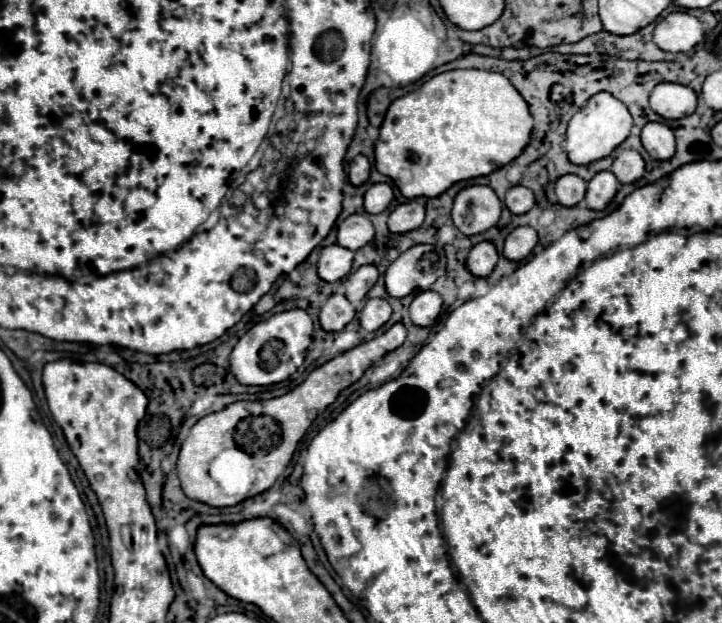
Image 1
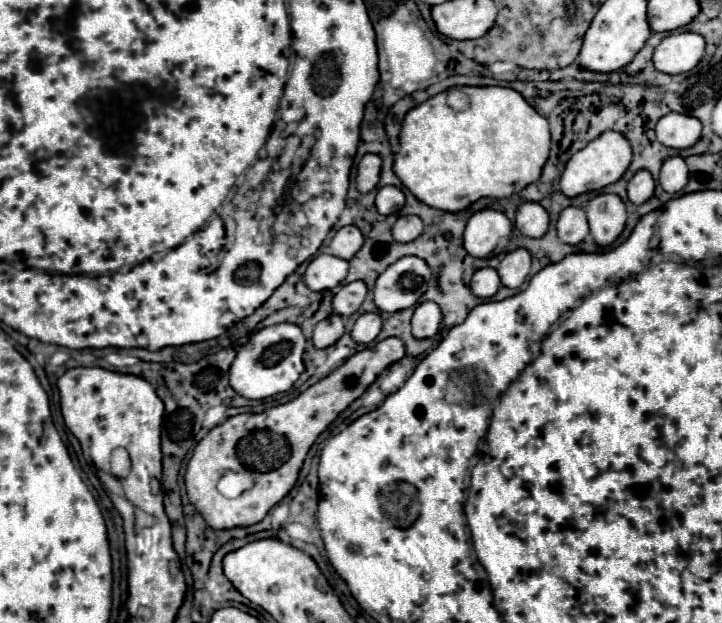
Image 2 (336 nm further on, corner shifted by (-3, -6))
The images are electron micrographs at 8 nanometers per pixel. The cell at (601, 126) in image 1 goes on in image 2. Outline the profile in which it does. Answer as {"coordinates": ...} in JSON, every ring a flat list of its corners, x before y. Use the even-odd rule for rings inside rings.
{"coordinates":[[606,131,604,135,588,143,588,147,572,155,560,179,560,191,566,197,576,197,588,191,598,191,606,185,616,183,626,173,630,161,632,161,632,149,630,149,630,143,624,139,624,135,616,135,616,131]]}

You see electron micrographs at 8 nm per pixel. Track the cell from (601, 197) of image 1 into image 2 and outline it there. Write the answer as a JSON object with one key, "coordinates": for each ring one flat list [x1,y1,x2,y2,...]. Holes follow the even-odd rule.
{"coordinates":[[598,195,588,203,588,225,596,245,612,245,614,239,624,231,626,207,618,195]]}

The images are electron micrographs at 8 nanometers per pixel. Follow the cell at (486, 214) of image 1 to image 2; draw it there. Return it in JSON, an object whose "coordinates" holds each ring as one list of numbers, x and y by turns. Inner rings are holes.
{"coordinates":[[484,209,468,219,464,249,472,257,492,257,504,251,512,233,510,219,494,209]]}

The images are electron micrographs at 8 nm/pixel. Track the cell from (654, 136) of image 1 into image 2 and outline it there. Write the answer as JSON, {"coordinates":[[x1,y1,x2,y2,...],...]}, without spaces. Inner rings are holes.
{"coordinates":[[672,157,664,161,660,171,660,185,666,193,678,193,688,183,688,167,682,157]]}

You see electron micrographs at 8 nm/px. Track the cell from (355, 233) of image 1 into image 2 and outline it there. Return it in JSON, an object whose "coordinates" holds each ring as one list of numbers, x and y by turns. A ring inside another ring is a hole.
{"coordinates":[[354,225,338,229,336,235,334,235,334,239,330,241,332,255,336,255,340,259,346,259,346,261,352,259,362,245,364,245,364,237,362,237,360,229,354,227]]}

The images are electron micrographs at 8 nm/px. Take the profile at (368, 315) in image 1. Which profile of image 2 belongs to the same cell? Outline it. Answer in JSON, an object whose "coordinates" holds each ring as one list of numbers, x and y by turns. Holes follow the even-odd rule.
{"coordinates":[[364,313,364,315,360,315,360,317,356,319,350,337,352,337,356,343,366,345,366,343,372,343,372,341,378,337,380,329,382,329,382,319,380,319,380,315,378,315,378,313]]}

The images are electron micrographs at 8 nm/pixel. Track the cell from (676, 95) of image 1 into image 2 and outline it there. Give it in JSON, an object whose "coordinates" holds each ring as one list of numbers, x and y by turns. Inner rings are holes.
{"coordinates":[[672,113,664,115,656,125,656,137,664,147,688,149,696,145,702,133,702,123,696,117]]}

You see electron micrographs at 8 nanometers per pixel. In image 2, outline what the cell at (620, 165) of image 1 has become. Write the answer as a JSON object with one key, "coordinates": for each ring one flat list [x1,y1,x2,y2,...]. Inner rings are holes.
{"coordinates":[[638,171,630,183,628,183,628,199,634,205,642,205,654,195,654,179,648,175,648,171]]}

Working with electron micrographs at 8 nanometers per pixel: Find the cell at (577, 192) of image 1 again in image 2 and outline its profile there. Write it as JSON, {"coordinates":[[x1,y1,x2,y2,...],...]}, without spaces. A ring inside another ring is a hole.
{"coordinates":[[568,207,560,213,558,219,558,237,562,243,568,245,578,245,586,239,588,235,588,221,586,221,586,213,580,207]]}

